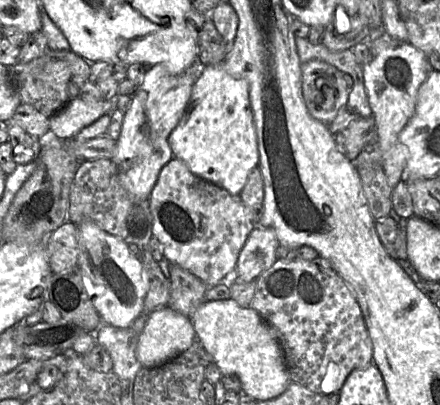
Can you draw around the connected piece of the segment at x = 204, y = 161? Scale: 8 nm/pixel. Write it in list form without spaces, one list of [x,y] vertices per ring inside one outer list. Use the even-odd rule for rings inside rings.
[[[219,64],[201,66],[192,87],[189,103],[176,127],[168,138],[175,158],[182,160],[199,178],[239,195],[249,173],[259,165],[259,151],[253,111],[250,103],[249,84],[246,80],[230,75]]]

